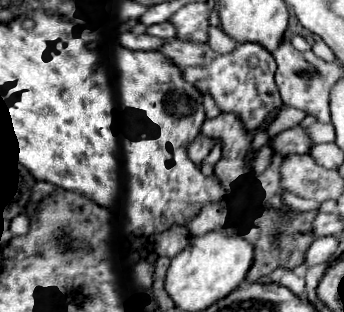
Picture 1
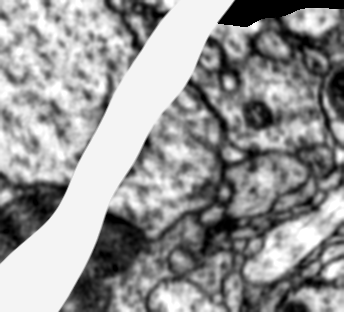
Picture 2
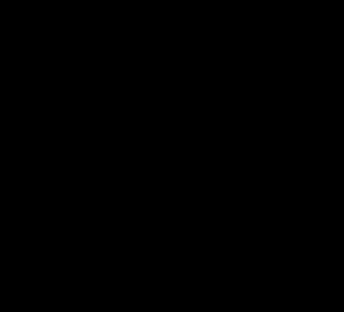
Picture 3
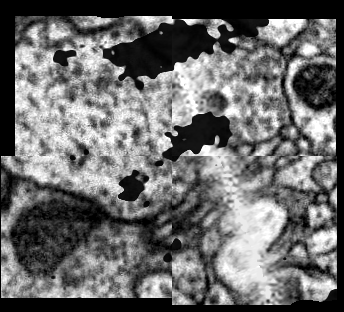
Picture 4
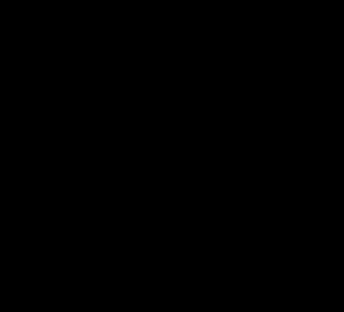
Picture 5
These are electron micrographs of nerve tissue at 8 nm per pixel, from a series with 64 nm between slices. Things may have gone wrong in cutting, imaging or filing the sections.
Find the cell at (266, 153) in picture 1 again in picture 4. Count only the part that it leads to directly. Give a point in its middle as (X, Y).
(270, 156)

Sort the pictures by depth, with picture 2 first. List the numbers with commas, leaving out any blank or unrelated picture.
2, 4, 1

